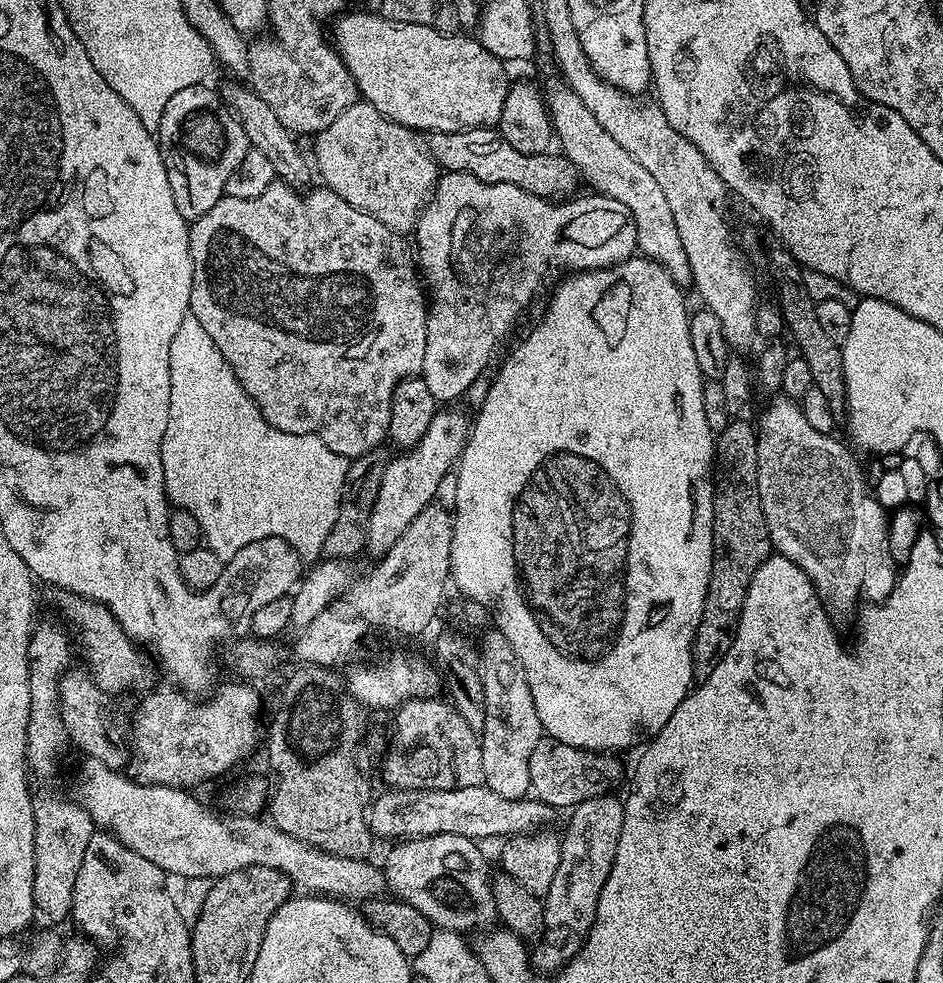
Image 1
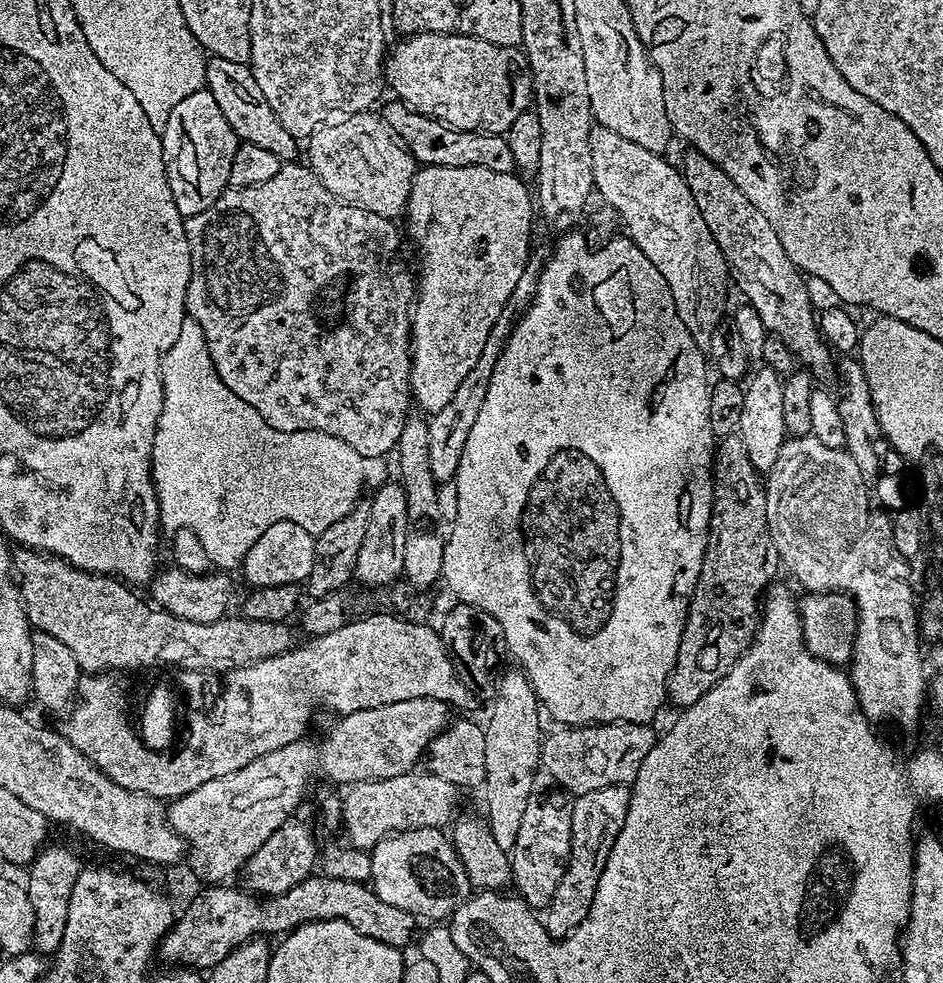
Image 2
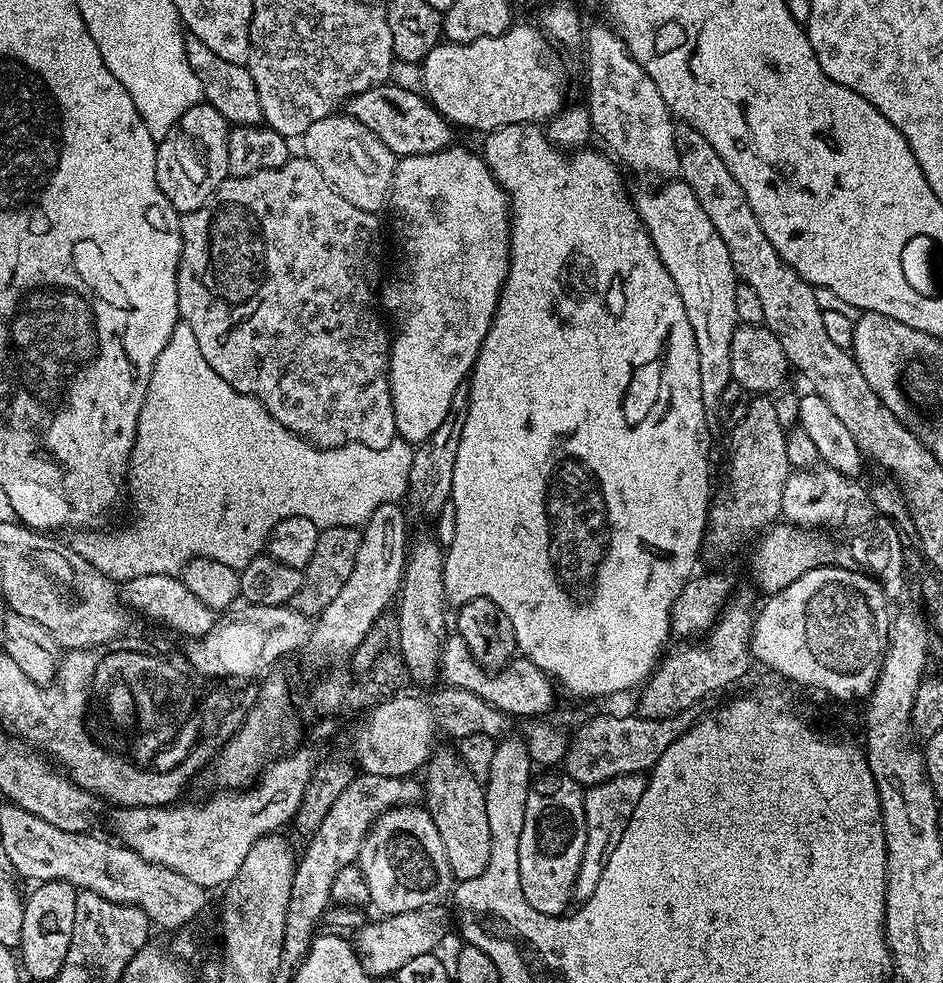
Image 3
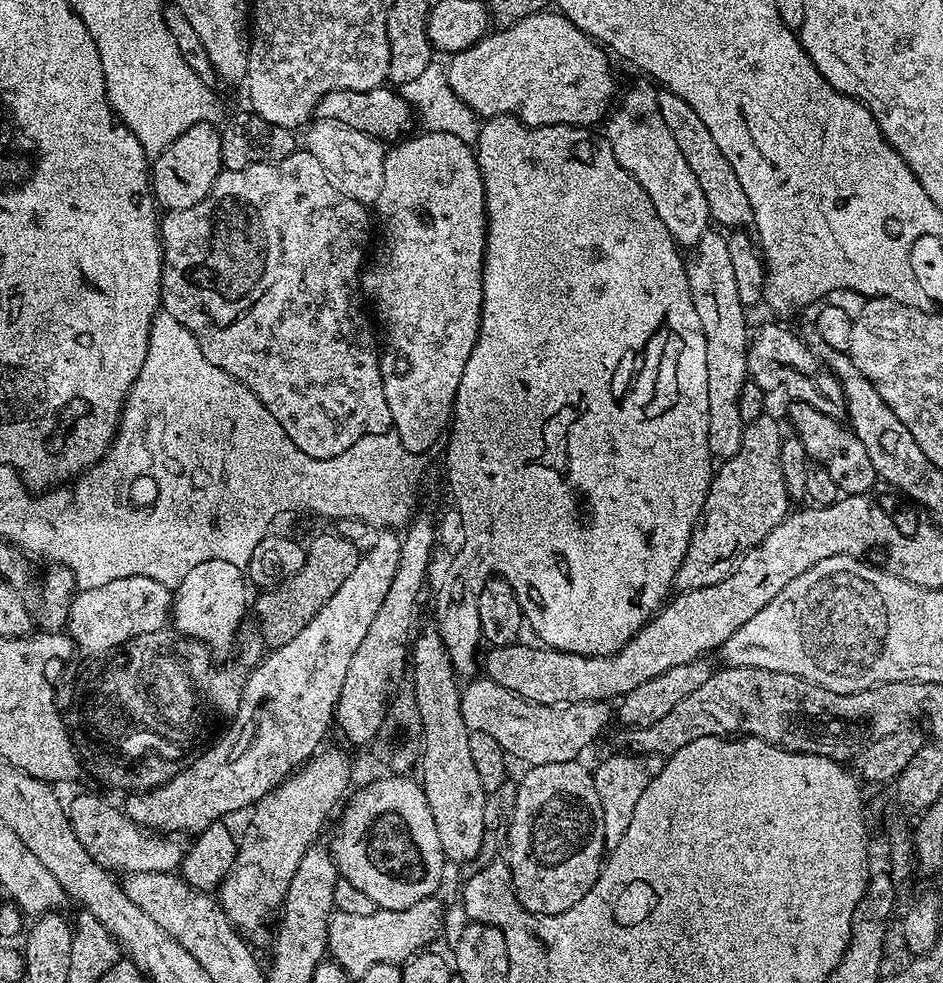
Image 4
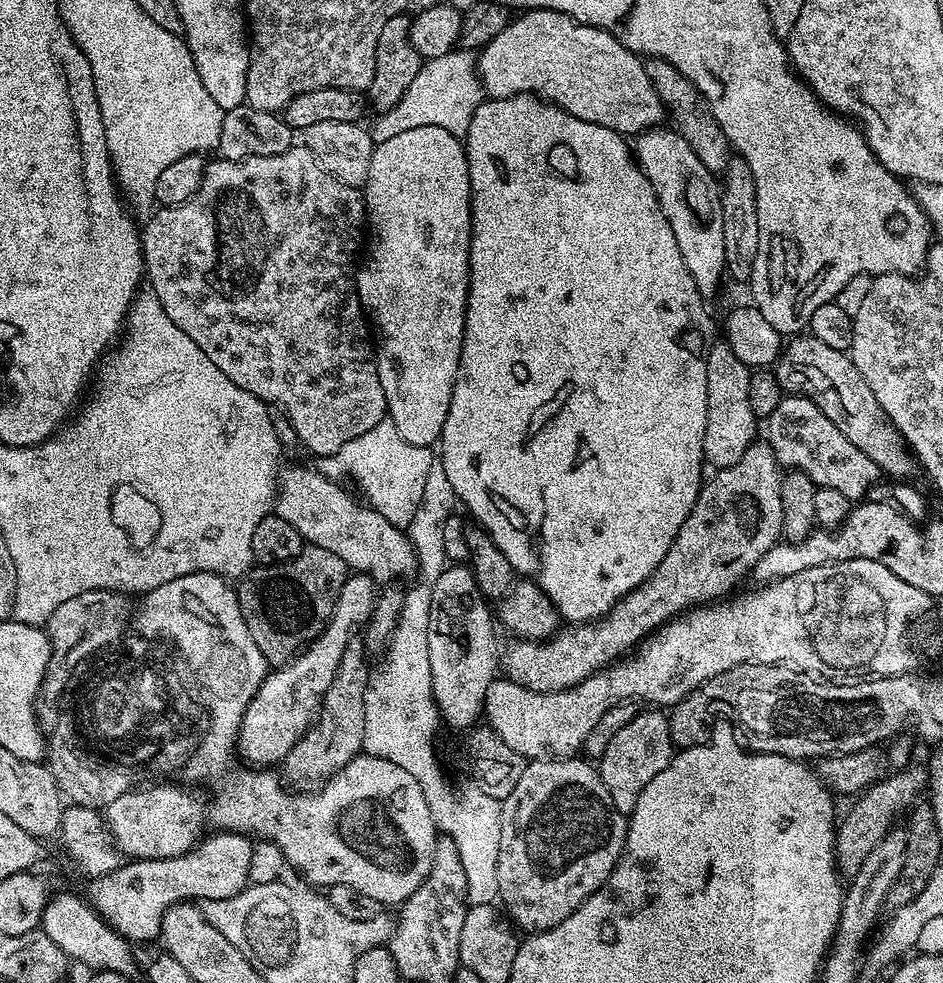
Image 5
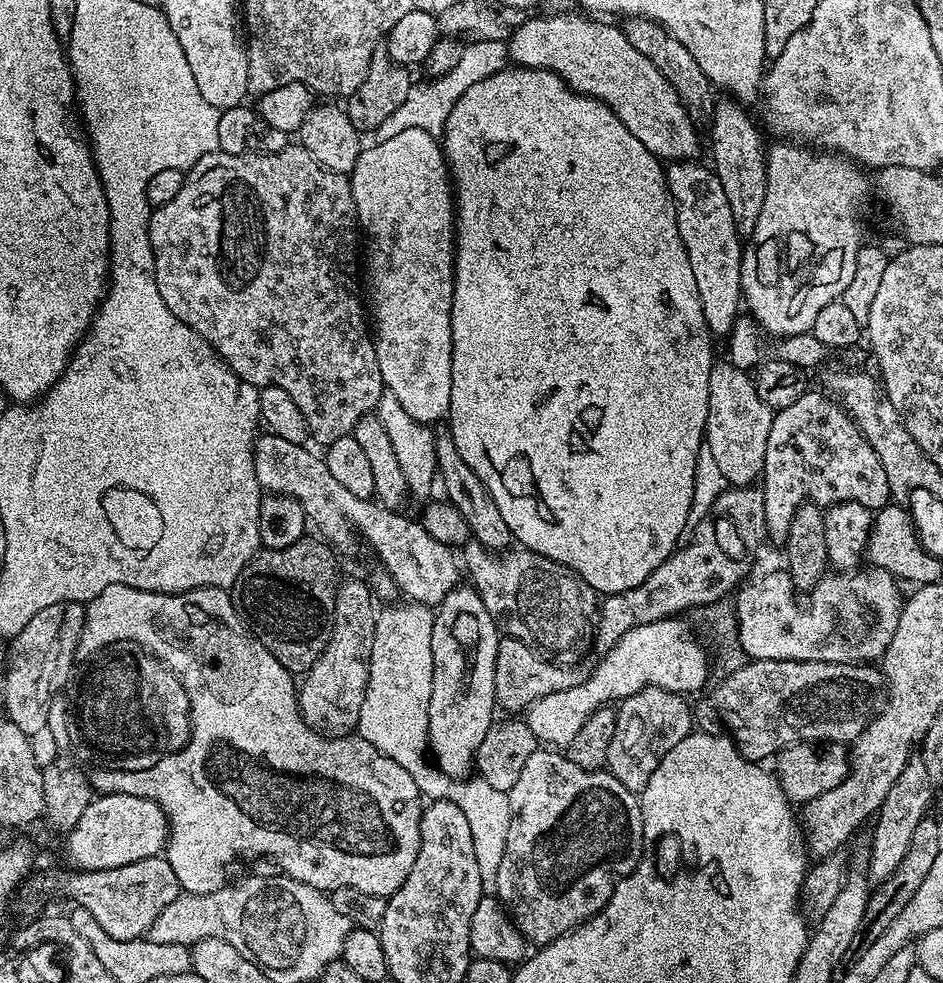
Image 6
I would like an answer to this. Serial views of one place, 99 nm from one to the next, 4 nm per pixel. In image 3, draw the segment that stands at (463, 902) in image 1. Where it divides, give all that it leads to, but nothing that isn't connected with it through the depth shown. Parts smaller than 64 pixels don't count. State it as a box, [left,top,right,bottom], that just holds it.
[358,806,454,916]

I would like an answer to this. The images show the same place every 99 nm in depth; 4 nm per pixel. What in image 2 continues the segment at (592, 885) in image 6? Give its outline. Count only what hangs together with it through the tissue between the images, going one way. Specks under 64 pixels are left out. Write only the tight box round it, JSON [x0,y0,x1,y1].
[510,790,572,910]

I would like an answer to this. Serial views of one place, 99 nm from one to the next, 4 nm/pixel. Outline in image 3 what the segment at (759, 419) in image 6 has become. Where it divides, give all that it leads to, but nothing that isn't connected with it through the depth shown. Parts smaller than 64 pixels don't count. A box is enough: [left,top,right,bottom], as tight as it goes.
[635,180,738,410]

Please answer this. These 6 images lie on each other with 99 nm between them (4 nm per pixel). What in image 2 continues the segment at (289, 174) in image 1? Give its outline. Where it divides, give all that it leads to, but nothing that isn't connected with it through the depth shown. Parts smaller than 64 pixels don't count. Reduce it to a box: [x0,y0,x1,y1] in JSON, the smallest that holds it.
[204,55,297,162]

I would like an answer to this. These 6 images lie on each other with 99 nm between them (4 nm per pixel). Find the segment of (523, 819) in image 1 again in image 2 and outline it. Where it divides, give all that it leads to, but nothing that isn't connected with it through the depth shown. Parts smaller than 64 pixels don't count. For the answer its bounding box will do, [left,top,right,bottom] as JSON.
[342,770,458,850]

